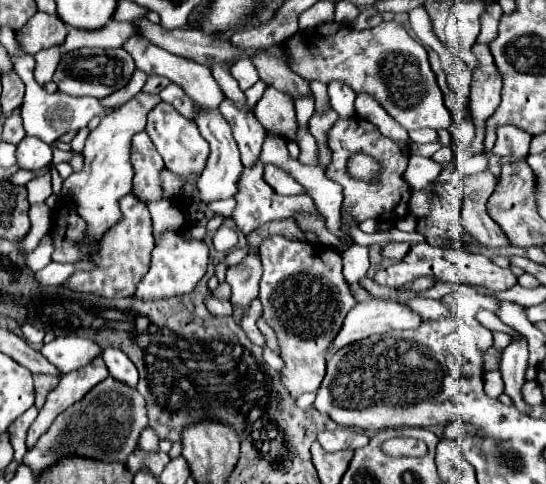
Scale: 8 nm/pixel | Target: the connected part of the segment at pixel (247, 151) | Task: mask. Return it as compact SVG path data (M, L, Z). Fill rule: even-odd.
M225 98L225 102L219 106L219 110L233 130L233 138L237 140L243 166L247 166L247 168L255 166L259 162L261 146L265 140L263 126L257 122L257 118L253 114L237 110L229 98Z

